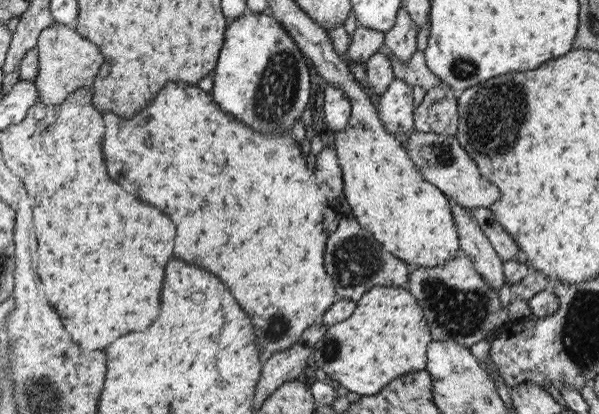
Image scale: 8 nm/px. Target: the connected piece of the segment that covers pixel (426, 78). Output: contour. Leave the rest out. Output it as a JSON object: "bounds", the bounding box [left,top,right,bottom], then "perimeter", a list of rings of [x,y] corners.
{"bounds":[385,51,440,93],"perimeter":[[[415,51],[411,54],[411,58],[407,62],[399,62],[393,54],[385,53],[390,60],[392,66],[393,79],[398,79],[404,84],[407,84],[413,89],[413,87],[419,87],[424,93],[437,89],[440,86],[440,81],[435,74],[427,68],[423,52]]]}

